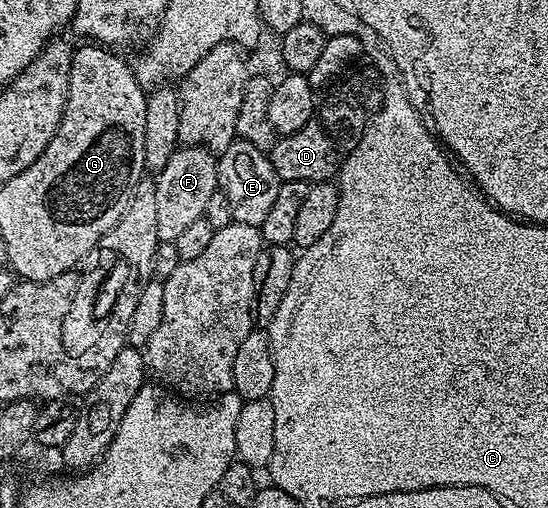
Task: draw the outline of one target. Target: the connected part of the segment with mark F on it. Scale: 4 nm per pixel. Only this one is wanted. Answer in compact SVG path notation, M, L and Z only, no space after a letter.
M183 145L175 150L169 157L165 169L158 171L155 179L159 240L173 243L192 221L203 218L205 205L209 205L209 197L213 197L218 185L219 165L212 152L198 145Z

